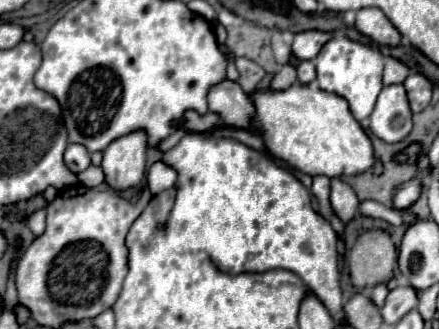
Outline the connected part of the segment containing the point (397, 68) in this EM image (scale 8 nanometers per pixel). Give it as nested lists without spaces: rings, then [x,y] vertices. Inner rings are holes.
[[[387,58],[385,60],[385,70],[383,70],[383,84],[389,86],[389,84],[401,84],[405,80],[405,76],[409,76],[409,68],[395,60],[395,58]]]

